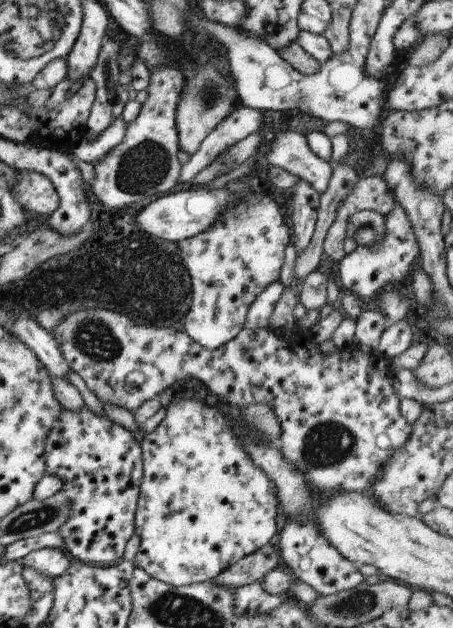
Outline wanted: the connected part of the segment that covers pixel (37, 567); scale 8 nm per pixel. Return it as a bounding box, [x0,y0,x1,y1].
[18,548,69,579]

